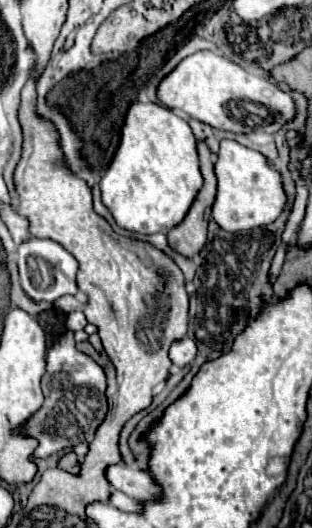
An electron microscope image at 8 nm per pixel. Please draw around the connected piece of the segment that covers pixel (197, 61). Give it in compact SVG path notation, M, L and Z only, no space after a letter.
M198 51L194 55L184 57L168 75L164 75L156 87L156 95L158 99L176 111L184 111L188 113L192 119L198 119L202 123L208 123L216 129L224 129L224 131L234 131L234 133L248 133L250 129L234 119L230 119L230 101L254 101L264 105L270 115L272 115L272 123L266 119L266 123L262 125L262 129L266 133L274 133L276 129L280 129L286 121L290 121L296 111L294 111L294 101L288 93L282 93L276 85L272 85L268 79L248 73L244 71L240 65L236 65L234 61L216 55L214 51Z

